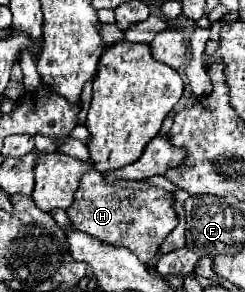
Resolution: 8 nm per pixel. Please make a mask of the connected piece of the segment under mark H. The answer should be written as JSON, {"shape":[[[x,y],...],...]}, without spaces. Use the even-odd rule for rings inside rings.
{"shape":[[[90,170],[82,176],[74,204],[68,208],[68,216],[80,232],[86,232],[92,238],[106,242],[110,246],[124,246],[124,248],[132,250],[140,262],[148,264],[154,258],[160,244],[164,242],[164,238],[178,226],[178,216],[176,216],[172,204],[174,204],[174,196],[170,192],[150,186],[144,180],[116,180],[114,184],[106,184],[104,174]]]}

